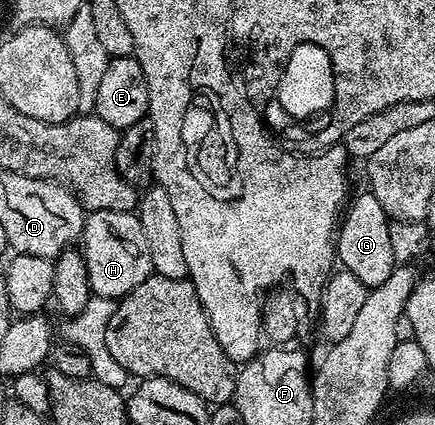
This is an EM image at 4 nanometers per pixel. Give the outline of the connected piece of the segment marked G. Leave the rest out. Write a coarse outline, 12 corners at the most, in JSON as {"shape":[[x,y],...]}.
{"shape":[[368,189],[351,196],[336,259],[371,289],[398,264],[390,220]]}

